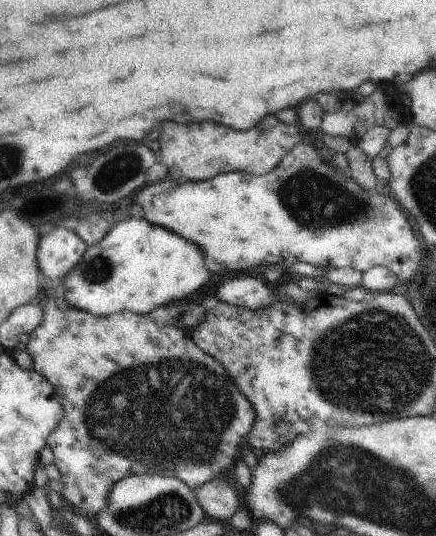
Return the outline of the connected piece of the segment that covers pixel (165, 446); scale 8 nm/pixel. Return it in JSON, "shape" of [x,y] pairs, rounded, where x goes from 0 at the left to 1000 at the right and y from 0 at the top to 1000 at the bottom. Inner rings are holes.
{"shape":[[[140,552],[140,556],[122,556],[103,571],[89,608],[67,625],[60,655],[73,668],[76,688],[119,716],[144,761],[144,780],[135,784],[135,795],[108,817],[108,828],[124,841],[124,864],[138,881],[135,896],[149,905],[144,907],[142,927],[147,927],[149,940],[165,940],[170,951],[186,963],[200,959],[220,963],[227,955],[236,955],[248,944],[255,910],[280,892],[305,886],[406,890],[420,896],[440,916],[447,916],[495,888],[516,890],[525,869],[534,869],[534,862],[541,862],[544,854],[555,854],[553,843],[555,836],[564,832],[567,810],[576,806],[585,787],[585,763],[567,741],[544,724],[516,685],[484,662],[466,657],[456,646],[447,646],[447,638],[438,634],[433,623],[411,616],[406,593],[420,586],[424,576],[424,569],[413,571],[408,567],[406,571],[404,565],[397,565],[358,575],[342,586],[271,582],[259,590],[232,593],[232,590],[209,590],[204,582],[154,571],[154,560]]]}

